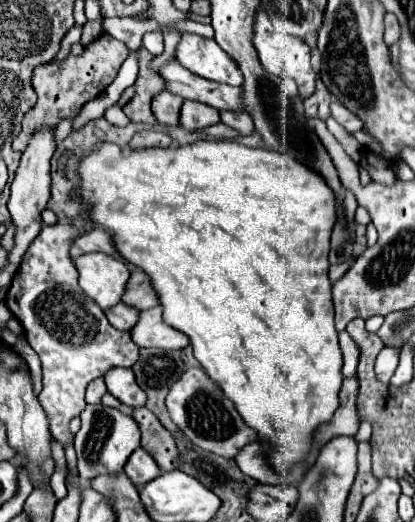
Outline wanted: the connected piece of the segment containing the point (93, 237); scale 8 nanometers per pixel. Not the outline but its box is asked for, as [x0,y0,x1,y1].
[70,228,116,258]

